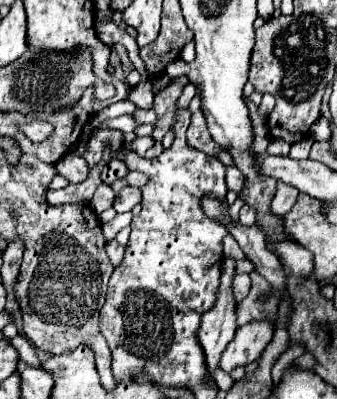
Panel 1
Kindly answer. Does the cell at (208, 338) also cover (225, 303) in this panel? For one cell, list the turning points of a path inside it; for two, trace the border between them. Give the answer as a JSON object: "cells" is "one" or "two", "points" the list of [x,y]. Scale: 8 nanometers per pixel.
{"cells":"one","points":[[218,321]]}

